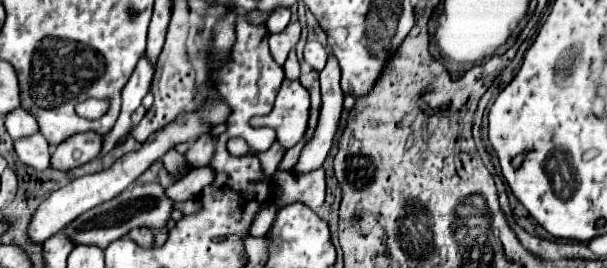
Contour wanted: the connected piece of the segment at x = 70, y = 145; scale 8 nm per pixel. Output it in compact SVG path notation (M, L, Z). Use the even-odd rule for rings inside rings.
M86 131L80 135L72 135L72 139L66 139L60 143L52 155L52 167L54 169L72 169L78 167L94 157L98 157L102 147L102 135Z

